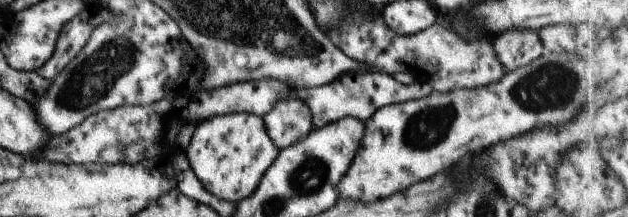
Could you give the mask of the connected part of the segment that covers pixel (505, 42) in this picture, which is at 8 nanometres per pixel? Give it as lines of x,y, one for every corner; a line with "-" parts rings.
530,30
505,31
495,38
493,48
506,71
524,67
545,51
538,33

